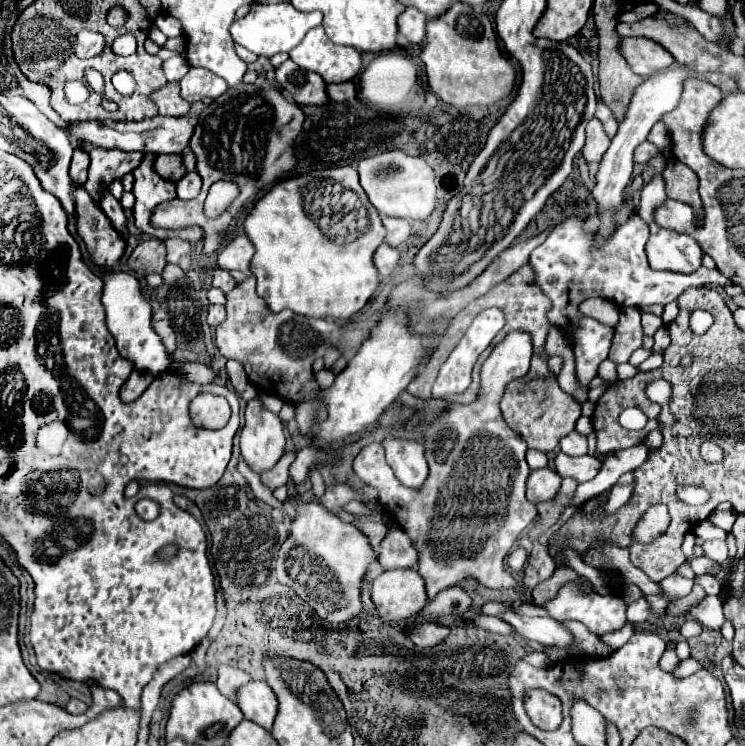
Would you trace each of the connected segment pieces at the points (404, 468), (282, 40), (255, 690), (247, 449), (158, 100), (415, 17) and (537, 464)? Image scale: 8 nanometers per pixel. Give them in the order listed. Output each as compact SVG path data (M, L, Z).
M384 439L386 461L398 481L412 489L422 489L430 469L424 457L424 445L404 439Z
M264 3L250 9L246 17L234 21L230 27L230 33L232 33L232 39L238 45L246 47L248 51L262 57L272 57L276 53L288 53L290 49L294 49L304 39L304 35L310 29L318 27L320 23L322 23L320 11L306 13L306 11L294 9L290 3Z
M250 681L236 691L236 703L246 719L270 729L276 717L278 701L266 681Z
M258 399L246 405L246 425L240 431L240 455L248 467L262 475L284 455L284 429L278 415L262 409Z
M168 83L162 89L156 89L152 93L152 101L158 107L158 115L174 115L174 117L180 117L180 115L186 115L188 109L190 109L190 103L186 103L180 97L178 83Z
M406 7L406 11L398 17L398 31L402 35L406 35L412 43L422 43L426 37L426 21L428 17L422 15L418 9L410 9Z
M528 449L528 453L526 453L526 461L528 461L530 469L542 469L542 467L548 465L548 457L546 457L546 453L542 453L542 451L534 451L534 449Z

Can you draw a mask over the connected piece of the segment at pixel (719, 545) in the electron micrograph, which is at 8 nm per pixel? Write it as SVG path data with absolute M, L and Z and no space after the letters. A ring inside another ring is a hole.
M706 541L702 545L702 549L706 551L706 557L712 557L712 561L716 563L724 563L728 559L728 547L726 541Z

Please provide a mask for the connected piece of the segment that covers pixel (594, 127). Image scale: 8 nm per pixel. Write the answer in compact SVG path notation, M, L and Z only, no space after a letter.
M594 117L594 119L586 125L586 145L584 145L584 149L582 149L584 159L586 159L588 163L592 163L592 161L600 163L600 159L602 159L602 155L606 153L608 145L610 145L610 139L608 139L606 133L602 131L602 123Z

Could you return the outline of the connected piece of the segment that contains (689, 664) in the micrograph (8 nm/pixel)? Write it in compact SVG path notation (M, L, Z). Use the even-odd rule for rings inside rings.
M686 659L686 661L680 661L678 667L672 671L674 677L688 677L692 673L696 673L700 669L700 663L694 661L694 659Z

